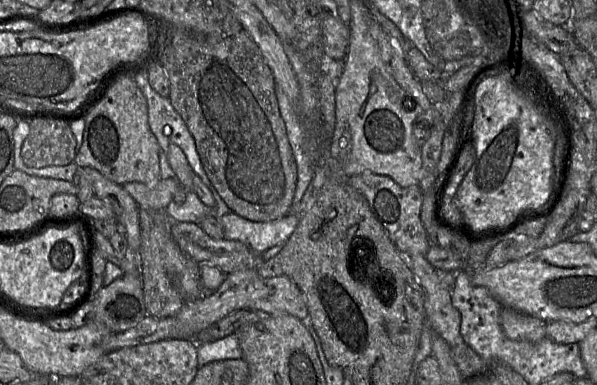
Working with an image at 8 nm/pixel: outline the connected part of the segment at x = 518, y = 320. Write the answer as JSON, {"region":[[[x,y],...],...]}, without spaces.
{"region":[[[502,308],[500,324],[511,340],[538,342],[546,337],[546,321],[510,308]]]}

